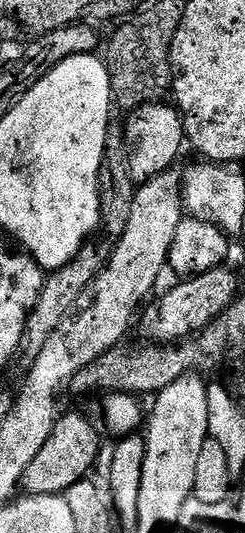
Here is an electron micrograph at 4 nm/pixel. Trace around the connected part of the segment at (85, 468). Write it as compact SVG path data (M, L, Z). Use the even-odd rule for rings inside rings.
M67 413L55 422L55 429L45 439L45 447L37 451L33 463L25 467L21 489L24 494L47 495L49 493L66 494L73 483L84 480L99 457L99 433L95 425L83 413Z

